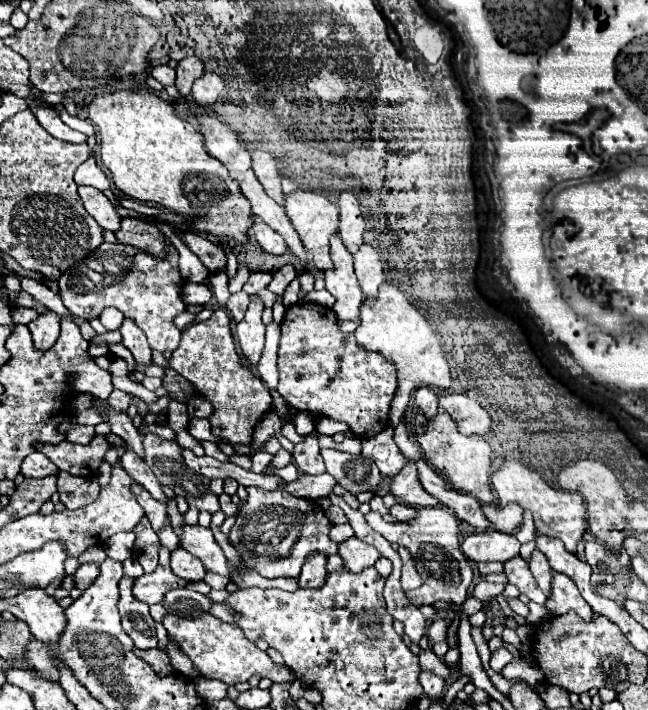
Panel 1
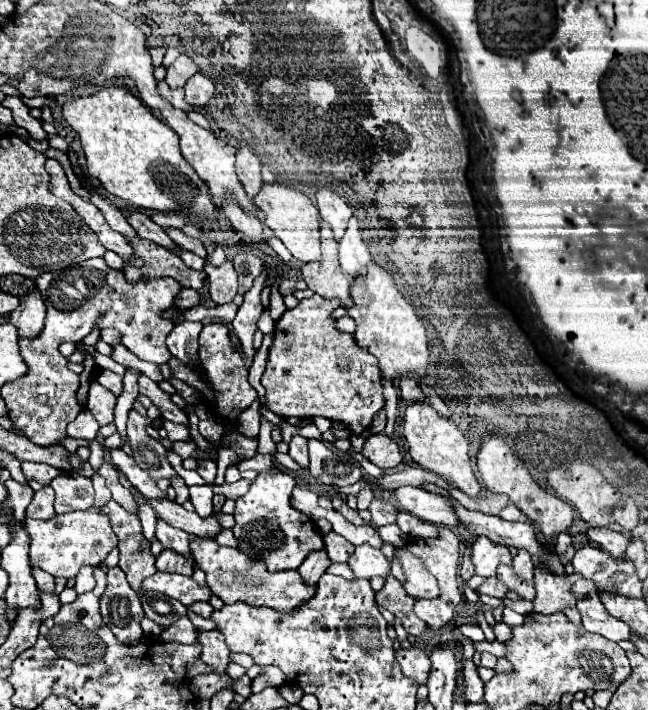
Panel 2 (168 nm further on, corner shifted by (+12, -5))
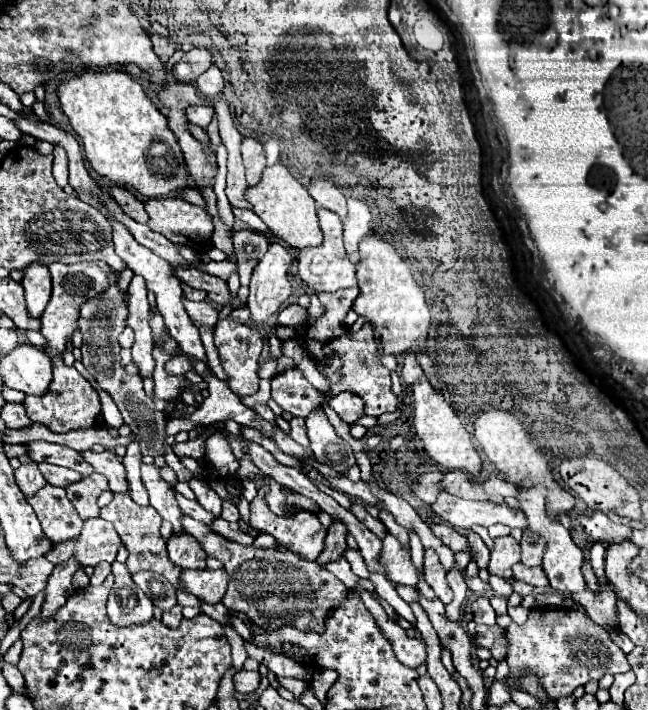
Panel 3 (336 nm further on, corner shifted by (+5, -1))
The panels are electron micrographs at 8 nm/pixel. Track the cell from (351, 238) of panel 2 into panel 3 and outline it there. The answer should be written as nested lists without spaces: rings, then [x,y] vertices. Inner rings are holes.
[[[353,197],[347,199],[347,207],[349,213],[343,219],[343,243],[347,253],[355,253],[359,241],[371,233],[371,211],[363,201]]]

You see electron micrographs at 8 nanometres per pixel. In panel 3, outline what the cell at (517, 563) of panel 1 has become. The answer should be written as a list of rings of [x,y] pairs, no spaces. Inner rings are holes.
[[[517,563],[517,565],[513,565],[513,577],[529,583],[533,587],[547,587],[549,585],[547,575],[543,573],[541,567],[527,567],[523,563]]]

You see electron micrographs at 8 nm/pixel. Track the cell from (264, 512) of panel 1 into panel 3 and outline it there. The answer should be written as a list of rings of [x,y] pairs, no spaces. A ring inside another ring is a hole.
[[[263,487],[251,503],[251,525],[253,525],[253,529],[273,535],[281,547],[287,547],[293,553],[315,561],[319,557],[319,553],[323,551],[325,535],[327,535],[327,529],[321,525],[317,515],[315,513],[299,513],[295,517],[277,517],[275,513],[271,513],[271,509],[267,509],[267,503],[263,501],[263,493],[267,493],[267,487]]]

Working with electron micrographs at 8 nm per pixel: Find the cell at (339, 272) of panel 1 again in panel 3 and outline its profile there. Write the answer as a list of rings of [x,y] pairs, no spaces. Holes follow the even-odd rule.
[[[319,209],[319,227],[323,231],[323,243],[319,247],[305,247],[299,251],[299,277],[317,293],[321,291],[337,291],[343,287],[355,287],[355,265],[349,261],[345,247],[343,247],[343,227],[339,215]]]

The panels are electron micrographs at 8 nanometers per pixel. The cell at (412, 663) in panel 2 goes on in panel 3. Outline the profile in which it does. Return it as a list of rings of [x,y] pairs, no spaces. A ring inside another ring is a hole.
[[[355,585],[353,591],[359,593],[361,601],[363,601],[365,607],[369,609],[369,613],[375,617],[377,627],[379,627],[381,633],[387,637],[387,641],[393,645],[395,657],[397,657],[403,665],[415,669],[417,665],[421,665],[421,663],[427,661],[427,653],[425,653],[423,641],[407,637],[407,633],[405,633],[397,623],[393,623],[393,621],[387,617],[387,613],[385,613],[385,609],[381,607],[381,603],[375,601],[373,595],[371,595],[367,589]]]

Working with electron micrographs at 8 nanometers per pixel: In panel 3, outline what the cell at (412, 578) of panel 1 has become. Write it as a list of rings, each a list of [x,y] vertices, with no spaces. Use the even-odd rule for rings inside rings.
[[[427,549],[425,551],[425,567],[423,567],[423,573],[425,573],[425,581],[437,593],[437,597],[445,605],[449,605],[449,601],[453,599],[453,591],[451,591],[451,587],[447,585],[447,579],[445,579],[447,571],[439,563],[439,557],[437,557],[437,553],[433,549]]]

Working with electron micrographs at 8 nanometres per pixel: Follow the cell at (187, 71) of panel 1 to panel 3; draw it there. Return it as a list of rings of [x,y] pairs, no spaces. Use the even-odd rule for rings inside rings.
[[[197,47],[197,49],[187,51],[187,53],[181,57],[181,61],[175,63],[175,67],[173,67],[171,73],[173,73],[173,77],[175,77],[177,81],[181,81],[181,83],[195,83],[197,77],[199,77],[209,65],[213,65],[213,61],[211,61],[211,51]]]

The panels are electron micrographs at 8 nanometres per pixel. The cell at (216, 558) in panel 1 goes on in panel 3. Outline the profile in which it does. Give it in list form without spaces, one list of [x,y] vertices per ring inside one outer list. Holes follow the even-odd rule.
[[[141,465],[141,481],[149,493],[149,505],[157,509],[157,513],[165,519],[173,523],[173,531],[181,531],[181,509],[177,505],[175,499],[175,491],[169,483],[165,483],[159,475],[159,467],[157,465]]]

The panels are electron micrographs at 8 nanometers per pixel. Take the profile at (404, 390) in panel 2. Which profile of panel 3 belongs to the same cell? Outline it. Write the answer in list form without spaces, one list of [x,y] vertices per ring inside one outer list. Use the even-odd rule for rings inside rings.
[[[407,353],[407,355],[405,355],[405,363],[403,363],[403,369],[401,369],[401,375],[403,375],[403,381],[405,381],[407,385],[413,385],[419,377],[423,377],[423,369],[421,369],[421,365],[417,363],[415,353]]]

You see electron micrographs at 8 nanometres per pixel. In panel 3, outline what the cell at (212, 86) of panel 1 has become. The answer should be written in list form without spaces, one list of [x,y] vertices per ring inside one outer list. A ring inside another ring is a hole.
[[[209,67],[209,69],[195,81],[195,85],[197,85],[201,97],[213,99],[213,97],[217,97],[217,95],[221,93],[225,81],[223,81],[223,75],[221,75],[221,71],[219,71],[217,67]]]

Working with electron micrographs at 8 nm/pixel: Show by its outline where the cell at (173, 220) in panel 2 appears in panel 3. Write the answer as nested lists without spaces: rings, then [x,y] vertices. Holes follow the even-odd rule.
[[[163,197],[147,199],[145,211],[149,215],[147,225],[155,233],[165,235],[171,243],[191,247],[195,253],[201,251],[203,243],[205,251],[211,245],[213,221],[205,209],[191,205],[181,197]]]

